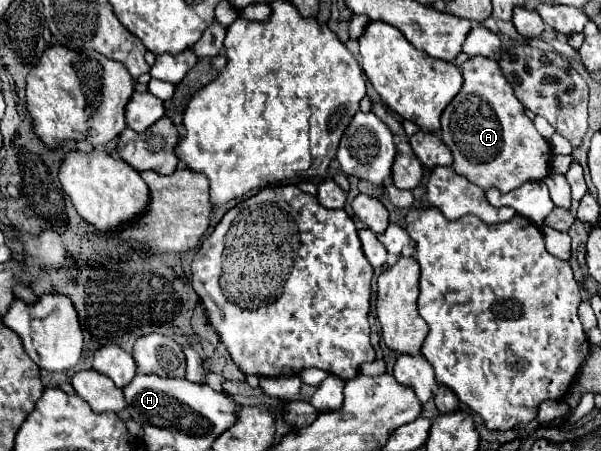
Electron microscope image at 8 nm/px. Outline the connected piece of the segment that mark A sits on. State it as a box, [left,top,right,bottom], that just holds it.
[441,57,551,193]

